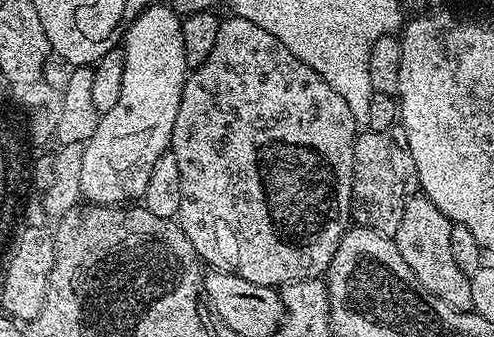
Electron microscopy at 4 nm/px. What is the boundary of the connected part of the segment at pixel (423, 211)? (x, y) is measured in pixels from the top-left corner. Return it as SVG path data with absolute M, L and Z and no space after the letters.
M412 196L408 198L401 224L397 224L397 232L393 236L393 241L397 252L401 252L401 260L409 264L413 276L437 300L445 300L449 308L454 310L471 310L473 304L473 288L468 274L461 272L457 264L453 261L453 251L449 245L449 236L453 223L437 208L437 204L430 202L426 196Z

